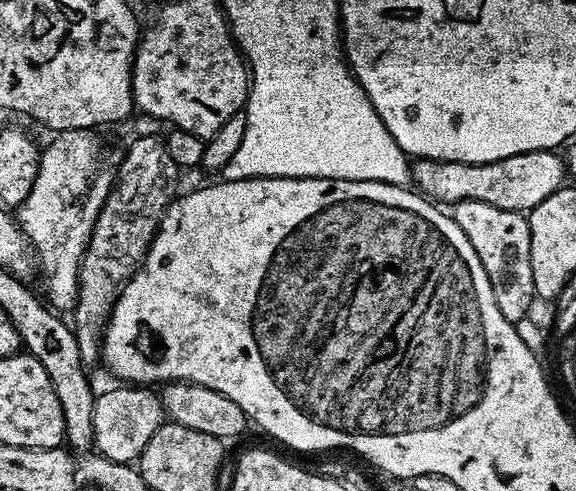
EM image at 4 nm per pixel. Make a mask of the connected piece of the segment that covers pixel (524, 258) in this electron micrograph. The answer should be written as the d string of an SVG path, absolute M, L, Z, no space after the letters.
M462 200L455 203L450 210L451 217L455 218L458 228L466 232L466 240L478 252L478 260L490 280L490 288L494 292L494 304L498 304L498 312L506 316L510 323L523 322L529 317L528 309L532 302L537 301L534 288L534 268L530 260L530 228L527 217L521 211L507 210L506 208L494 208L494 204L486 204L480 200Z

